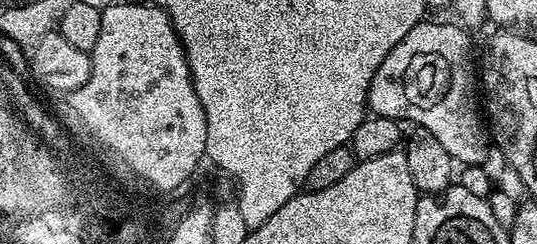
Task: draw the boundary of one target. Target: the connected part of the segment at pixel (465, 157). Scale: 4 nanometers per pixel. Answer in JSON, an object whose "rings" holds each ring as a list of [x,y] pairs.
{"rings":[[[424,20],[408,32],[377,68],[369,84],[367,109],[381,118],[415,122],[411,124],[433,132],[456,163],[478,166],[488,161],[489,134],[477,93],[477,62],[471,59],[472,35],[451,22]]]}

